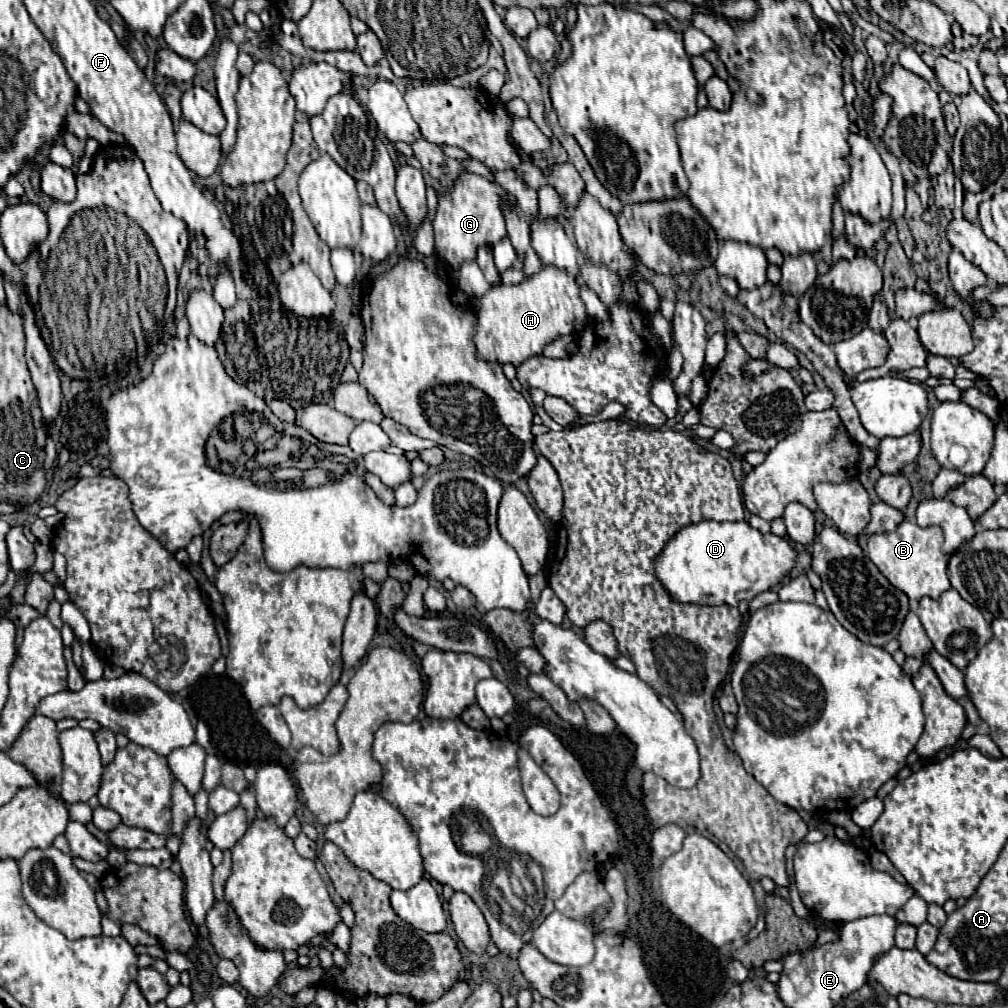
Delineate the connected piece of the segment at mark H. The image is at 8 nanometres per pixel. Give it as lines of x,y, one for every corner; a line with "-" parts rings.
553,265
545,267
541,273
533,275
527,281
521,281
519,285
497,285
491,287
479,301
475,307
475,315
477,315
477,323
475,323
475,333
473,333
473,345
477,351
477,357
483,361
497,361
499,365
515,365
519,367
523,361
527,361
529,357
541,355
543,347
553,341
557,335
572,335
576,328
585,323
588,317
585,316
584,303
580,297
580,290
575,283
575,279
567,273
561,271

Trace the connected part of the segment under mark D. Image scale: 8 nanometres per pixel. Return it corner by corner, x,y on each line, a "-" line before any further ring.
691,523
677,531
655,559
655,575
677,603
695,605
733,605
751,601
763,591
773,589
793,569
797,553
773,533
759,533
749,523

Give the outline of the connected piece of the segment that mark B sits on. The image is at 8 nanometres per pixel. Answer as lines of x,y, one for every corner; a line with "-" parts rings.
903,521
893,531
871,535
867,543
869,543
869,559
889,579
889,583
901,589
911,601
919,601
925,595
929,595
931,599
937,599
943,591
951,587
947,579
949,557
941,549
943,545
941,527
931,525
923,529
917,523

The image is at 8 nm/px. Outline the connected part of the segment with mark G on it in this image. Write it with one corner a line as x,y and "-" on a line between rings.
463,173
451,187
445,187
439,195
439,205
433,217
437,255
453,269
459,269
465,261
477,259
477,249
481,245
495,245
507,237
505,213
513,209
515,201
505,197
505,189
501,185
495,185
475,173

